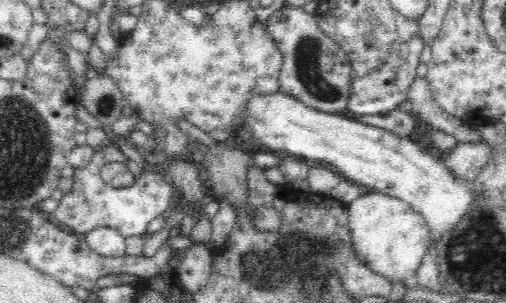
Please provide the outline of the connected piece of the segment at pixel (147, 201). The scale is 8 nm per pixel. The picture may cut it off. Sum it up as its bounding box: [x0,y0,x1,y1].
[46,140,173,239]

